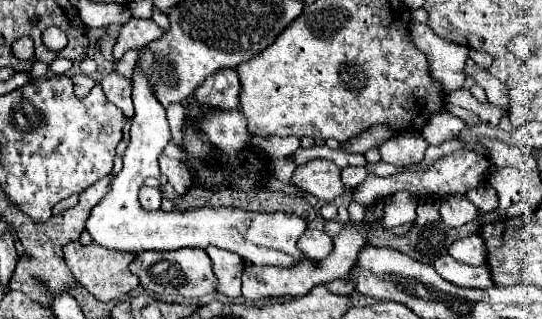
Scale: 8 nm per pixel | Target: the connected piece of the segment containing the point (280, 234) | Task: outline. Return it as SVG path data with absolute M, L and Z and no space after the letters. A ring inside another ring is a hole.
M135 70L133 76L133 104L135 104L135 116L129 128L131 142L123 156L123 170L113 180L109 192L105 198L91 210L87 218L87 232L91 238L111 250L177 250L177 248L207 248L217 246L223 250L229 250L245 264L271 264L279 268L291 268L301 264L303 260L309 260L317 264L317 260L307 258L299 248L297 242L305 234L307 224L303 218L291 214L291 212L251 212L237 206L201 206L201 208L189 208L189 210L169 212L161 209L147 212L141 208L137 200L137 192L141 182L147 176L159 176L159 164L157 158L163 152L163 148L171 140L169 124L165 118L165 108L155 100L149 80Z

